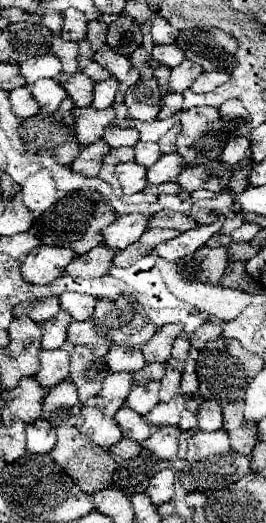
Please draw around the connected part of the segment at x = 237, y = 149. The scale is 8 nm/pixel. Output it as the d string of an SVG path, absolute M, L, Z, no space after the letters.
M234 137L226 143L226 147L222 149L222 155L220 155L220 161L226 163L226 165L234 165L238 163L240 159L246 157L246 151L250 147L250 139L248 137Z

